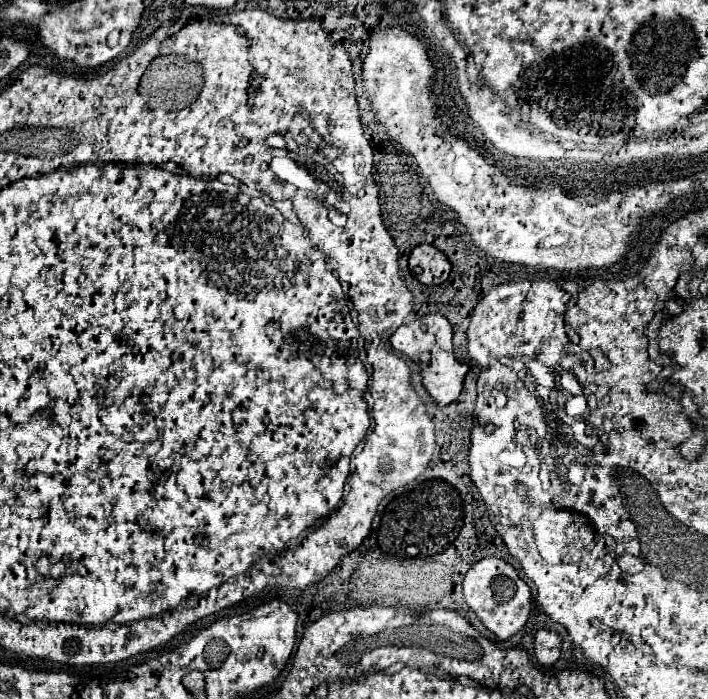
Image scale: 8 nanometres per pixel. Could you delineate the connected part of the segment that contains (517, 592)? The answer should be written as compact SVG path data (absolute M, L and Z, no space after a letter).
M482 558L464 576L464 598L480 622L500 640L512 638L530 616L530 588L516 570L500 558Z

